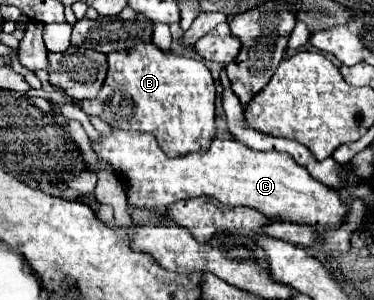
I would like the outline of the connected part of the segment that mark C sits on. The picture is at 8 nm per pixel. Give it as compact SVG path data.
M112 129L110 135L100 135L98 141L92 141L92 149L100 161L106 161L112 165L112 171L124 185L128 203L132 207L168 209L178 201L194 199L200 195L210 195L210 197L216 197L220 203L228 203L234 207L236 205L254 207L264 215L282 217L282 221L324 225L330 229L340 227L346 215L346 207L340 201L340 197L336 197L336 193L330 187L312 179L310 173L304 167L300 167L288 153L280 153L280 151L262 153L262 151L254 151L244 145L238 145L238 141L234 139L228 139L228 141L214 139L210 143L208 153L186 153L178 157L168 157L150 133L132 133L132 131L122 131L122 129Z

